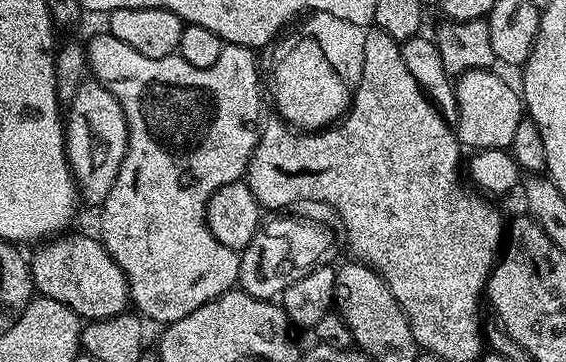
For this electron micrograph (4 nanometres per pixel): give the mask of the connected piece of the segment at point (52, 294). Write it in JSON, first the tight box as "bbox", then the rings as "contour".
{"bbox":[30,233,131,321],"contour":[[[63,233],[38,248],[35,260],[30,260],[34,290],[44,299],[69,305],[84,321],[108,319],[124,314],[131,303],[131,291],[122,269],[94,234]]]}

